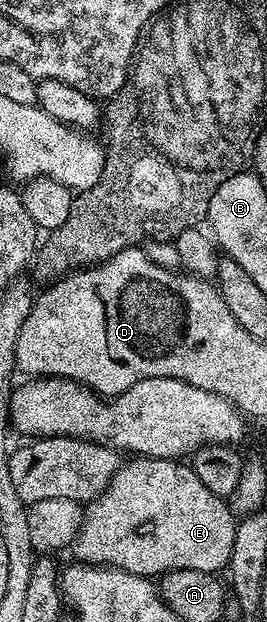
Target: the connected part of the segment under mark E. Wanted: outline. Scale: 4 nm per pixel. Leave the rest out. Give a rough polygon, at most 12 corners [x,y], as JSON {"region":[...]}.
{"region":[[132,457],[75,558],[220,573],[237,517],[187,462]]}

